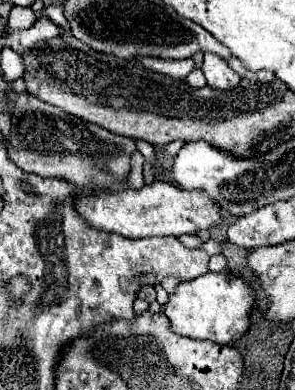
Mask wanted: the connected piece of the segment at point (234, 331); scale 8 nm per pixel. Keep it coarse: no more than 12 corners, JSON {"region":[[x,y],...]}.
{"region":[[232,273],[180,283],[164,305],[174,333],[234,343],[254,289]]}

